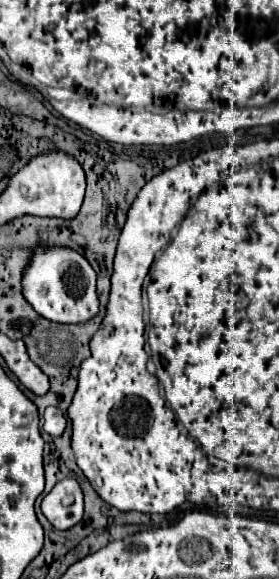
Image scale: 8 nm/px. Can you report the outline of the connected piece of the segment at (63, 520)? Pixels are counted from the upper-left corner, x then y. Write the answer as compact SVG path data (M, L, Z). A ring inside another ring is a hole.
M75 479L59 481L41 501L41 511L55 529L69 529L83 517L83 493Z

